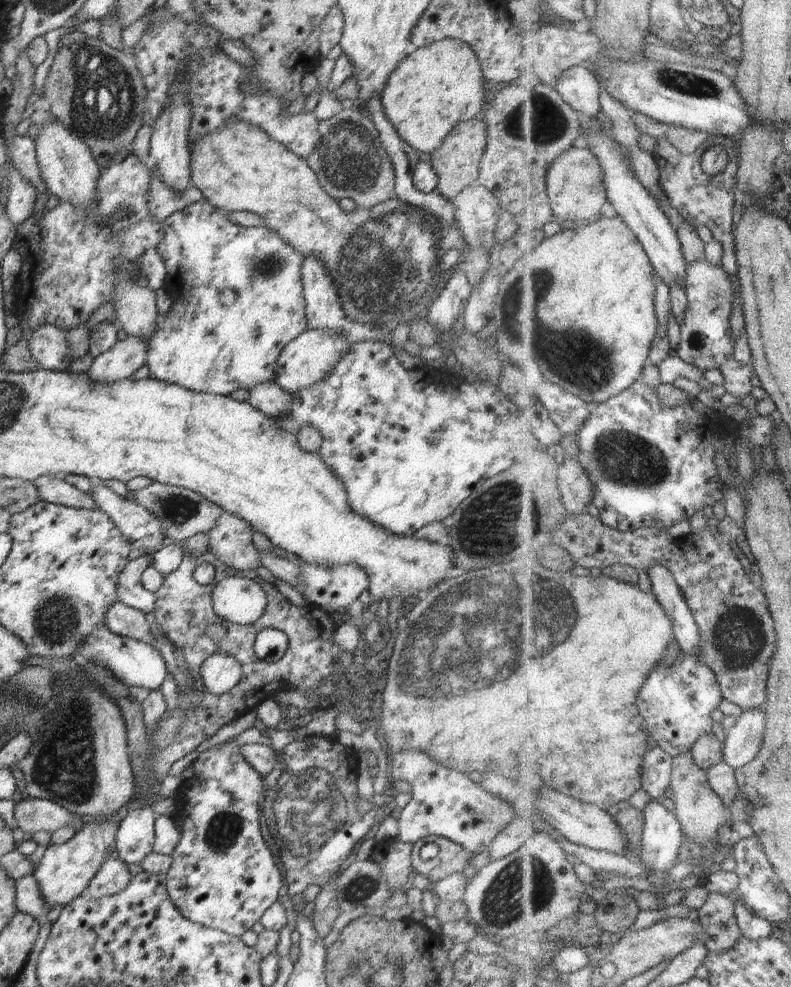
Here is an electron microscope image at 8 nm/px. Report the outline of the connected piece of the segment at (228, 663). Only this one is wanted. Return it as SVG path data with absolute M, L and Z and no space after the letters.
M214 653L201 664L202 686L215 695L232 690L242 675L243 668L233 655Z

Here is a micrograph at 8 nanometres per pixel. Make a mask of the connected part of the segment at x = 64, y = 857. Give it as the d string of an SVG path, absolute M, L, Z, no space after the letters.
M102 817L100 822L89 822L63 845L48 845L40 864L35 868L34 876L38 881L44 900L50 910L54 906L66 906L76 897L84 894L88 883L94 878L105 860L112 858L115 850L116 831L119 823Z

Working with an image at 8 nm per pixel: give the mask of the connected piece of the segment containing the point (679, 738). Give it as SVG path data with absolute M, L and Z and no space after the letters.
M680 653L670 668L660 665L649 677L640 696L640 710L648 731L673 757L692 750L707 734L713 733L714 714L725 699L717 674L698 655Z

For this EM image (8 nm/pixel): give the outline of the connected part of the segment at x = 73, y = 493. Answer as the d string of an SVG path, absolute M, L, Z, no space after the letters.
M42 475L33 483L38 491L40 501L75 509L93 509L97 506L90 495L85 495L62 478Z

